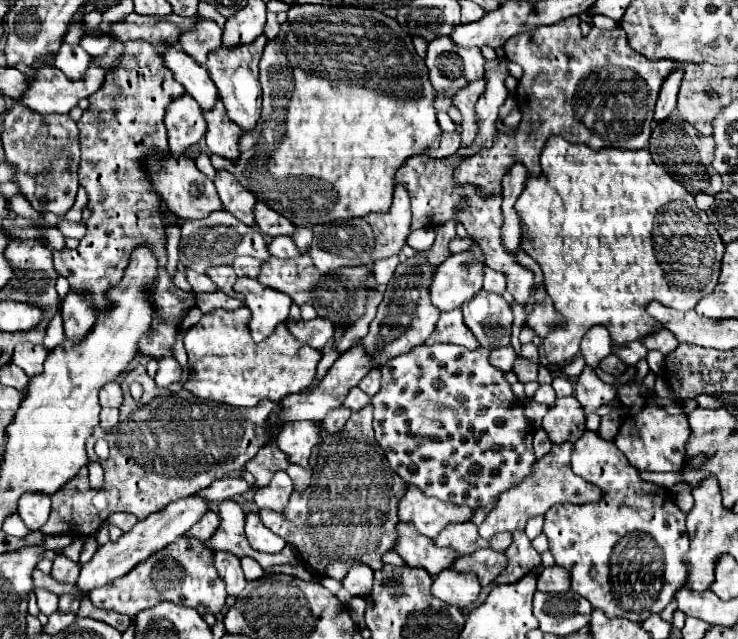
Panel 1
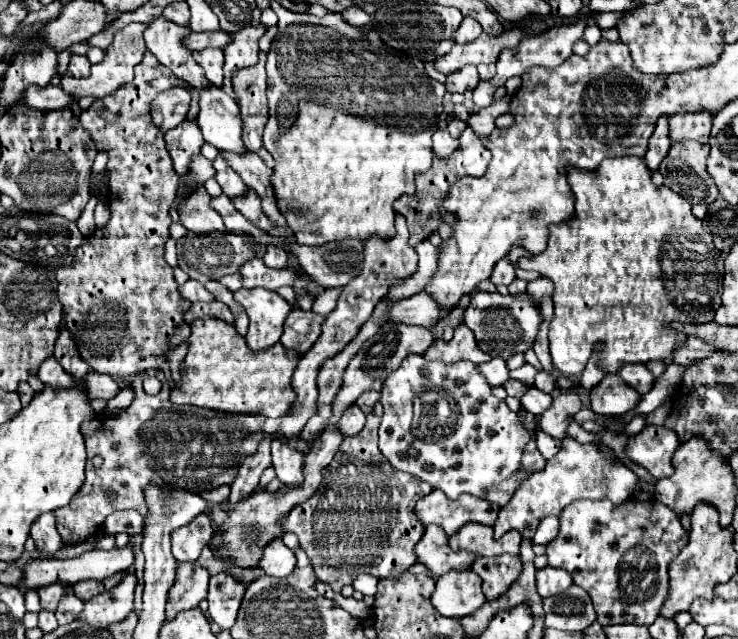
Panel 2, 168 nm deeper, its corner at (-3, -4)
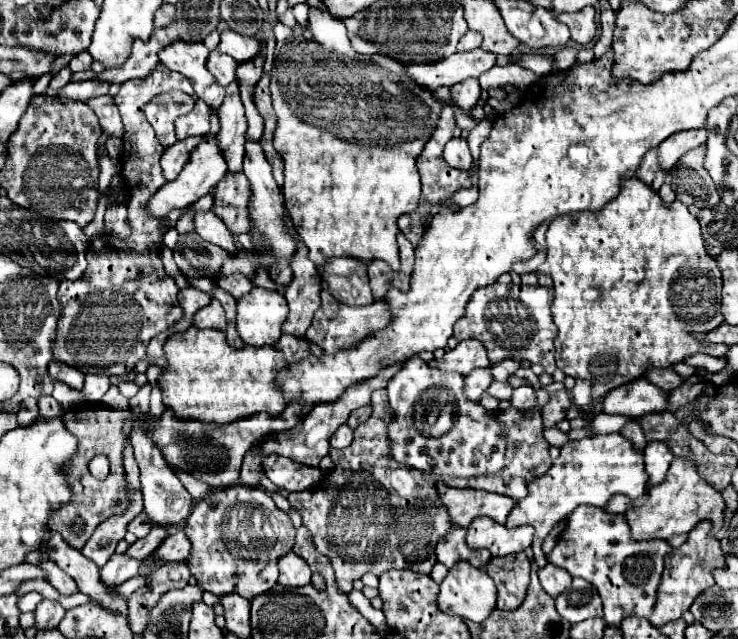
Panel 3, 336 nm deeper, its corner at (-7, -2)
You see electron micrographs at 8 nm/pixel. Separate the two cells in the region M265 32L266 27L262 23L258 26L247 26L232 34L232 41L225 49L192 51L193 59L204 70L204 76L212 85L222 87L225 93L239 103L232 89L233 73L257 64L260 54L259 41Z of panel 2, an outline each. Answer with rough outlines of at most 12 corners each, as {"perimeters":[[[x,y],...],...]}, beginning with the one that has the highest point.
{"perimeters":[[[262,23],[232,34],[223,49],[222,90],[235,99],[233,73],[255,66],[259,41],[266,32]],[[219,48],[192,51],[212,85],[224,82],[224,52]]]}

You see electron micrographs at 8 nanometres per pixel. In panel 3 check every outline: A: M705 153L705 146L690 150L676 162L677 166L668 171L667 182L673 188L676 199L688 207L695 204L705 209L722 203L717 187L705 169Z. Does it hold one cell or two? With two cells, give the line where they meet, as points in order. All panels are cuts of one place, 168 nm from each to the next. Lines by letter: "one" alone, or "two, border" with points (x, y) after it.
A: one

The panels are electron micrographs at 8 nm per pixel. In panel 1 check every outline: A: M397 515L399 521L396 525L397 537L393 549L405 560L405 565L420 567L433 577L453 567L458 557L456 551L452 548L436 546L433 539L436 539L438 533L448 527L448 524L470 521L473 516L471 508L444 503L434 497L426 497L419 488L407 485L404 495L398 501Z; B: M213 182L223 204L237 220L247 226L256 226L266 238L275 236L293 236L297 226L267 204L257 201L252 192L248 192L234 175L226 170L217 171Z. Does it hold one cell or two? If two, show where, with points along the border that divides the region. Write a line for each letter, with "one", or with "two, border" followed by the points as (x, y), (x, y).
A: two, border (399, 521), (410, 523), (420, 533), (432, 539)
B: two, border (257, 201), (252, 208), (256, 225)

